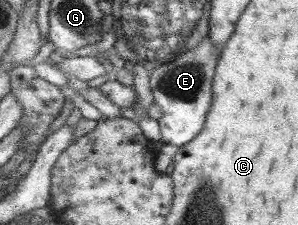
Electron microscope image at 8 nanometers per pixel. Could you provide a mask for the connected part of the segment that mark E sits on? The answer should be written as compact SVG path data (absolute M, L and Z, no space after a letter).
M204 36L196 46L184 50L184 54L176 54L168 63L149 69L149 86L154 103L161 108L162 116L157 120L160 141L165 145L182 146L194 140L196 134L206 124L207 113L210 112L212 98L212 76L218 64L220 50L212 46L212 40Z

